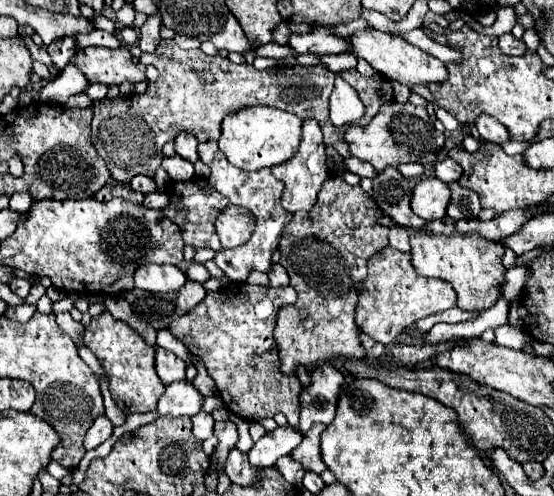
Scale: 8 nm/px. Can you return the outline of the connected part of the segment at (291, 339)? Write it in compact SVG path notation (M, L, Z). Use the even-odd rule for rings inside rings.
M330 178L324 182L314 210L308 214L294 214L290 224L284 228L278 250L282 252L280 264L286 266L290 276L290 286L298 292L298 300L292 306L284 306L278 312L278 324L274 330L274 338L278 344L280 370L284 374L296 374L298 366L320 366L320 362L336 362L340 358L346 360L362 360L366 356L354 322L354 308L362 280L366 278L366 262L370 256L388 246L388 228L380 226L376 220L380 218L380 208L376 202L360 188L350 186L340 178Z

